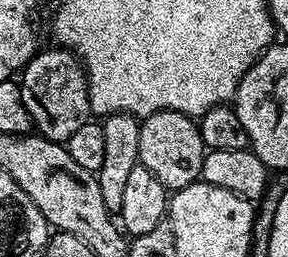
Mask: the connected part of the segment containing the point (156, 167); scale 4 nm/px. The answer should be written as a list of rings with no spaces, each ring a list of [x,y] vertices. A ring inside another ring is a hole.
[[[157,112],[145,117],[141,126],[138,163],[152,170],[167,190],[183,188],[201,177],[202,163],[208,150],[202,144],[198,125],[191,117],[179,112]]]

